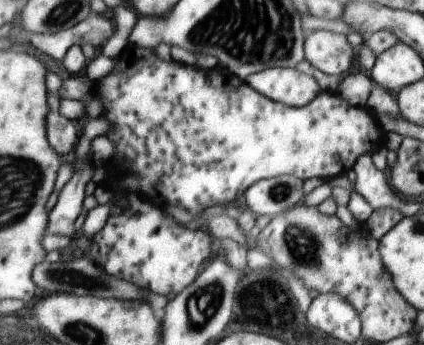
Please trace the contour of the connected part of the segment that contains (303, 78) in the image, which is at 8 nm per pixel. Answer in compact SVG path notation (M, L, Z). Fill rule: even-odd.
M268 68L248 76L245 82L272 101L301 108L319 97L319 83L295 68Z

